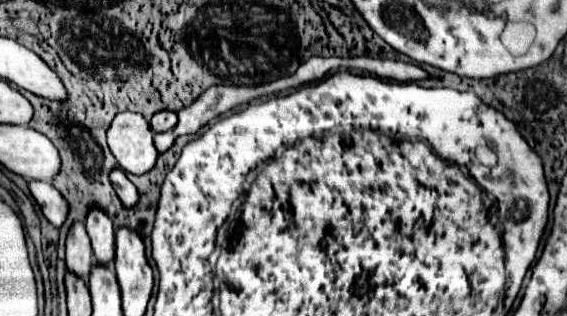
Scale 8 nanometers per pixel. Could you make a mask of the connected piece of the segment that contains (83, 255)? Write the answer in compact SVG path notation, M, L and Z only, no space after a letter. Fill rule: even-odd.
M73 224L65 246L67 246L67 270L75 276L81 276L87 282L93 268L93 250L83 224Z

